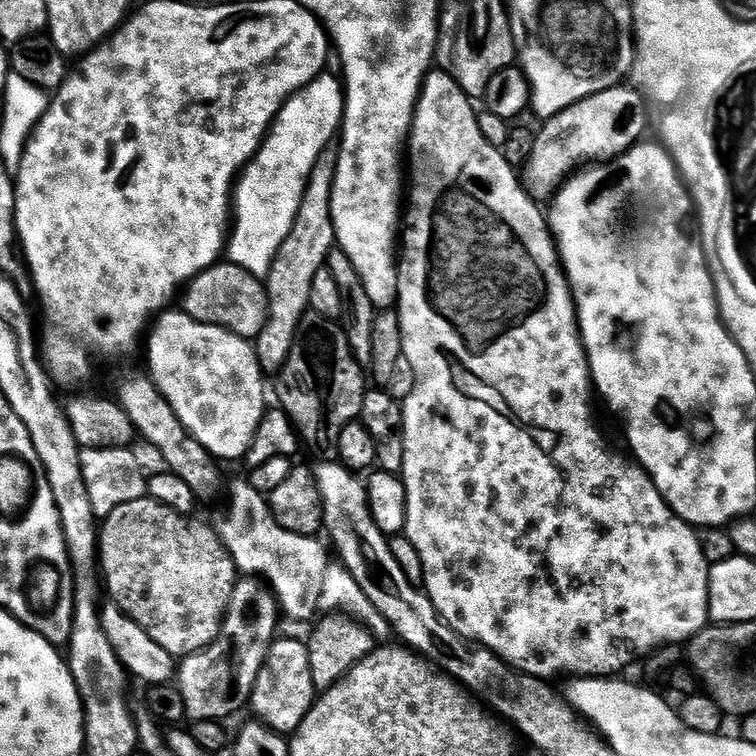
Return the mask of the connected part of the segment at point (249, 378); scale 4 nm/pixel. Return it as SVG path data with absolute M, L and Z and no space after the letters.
M165 310L155 317L154 322L156 322L156 325L153 326L152 333L148 336L147 375L151 376L152 381L156 383L156 388L164 395L166 402L170 402L170 406L174 410L176 417L182 422L182 426L212 457L220 462L222 460L243 461L244 455L250 450L250 442L254 442L254 434L258 434L258 422L262 422L266 411L266 403L264 404L264 380L266 380L266 374L260 368L253 341L240 336L238 333L232 333L230 329L226 329L222 325L208 325L206 322L196 321L183 310L172 311Z

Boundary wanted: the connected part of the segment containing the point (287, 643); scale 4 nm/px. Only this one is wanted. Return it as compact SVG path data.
M303 639L273 640L266 654L266 662L258 674L258 682L254 682L250 708L251 711L256 711L255 719L268 728L273 728L275 732L291 734L298 730L302 718L306 718L317 699L318 690L310 674L307 643Z

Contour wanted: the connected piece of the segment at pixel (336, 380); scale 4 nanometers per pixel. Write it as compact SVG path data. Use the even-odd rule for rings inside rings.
M311 310L305 312L304 317L298 322L298 330L292 349L279 370L280 385L277 386L276 392L280 395L279 407L283 408L286 415L291 417L300 440L314 455L320 456L316 458L321 461L339 461L338 438L351 420L360 419L360 411L366 391L364 376L366 380L365 369L361 368L354 358L343 327L337 321L326 318L317 312Z

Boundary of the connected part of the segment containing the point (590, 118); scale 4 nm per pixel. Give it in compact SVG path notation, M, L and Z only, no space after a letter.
M628 87L602 90L543 121L544 129L536 132L534 154L522 172L522 183L533 200L547 201L579 166L613 160L643 137L640 135L648 128L649 101L639 87Z

